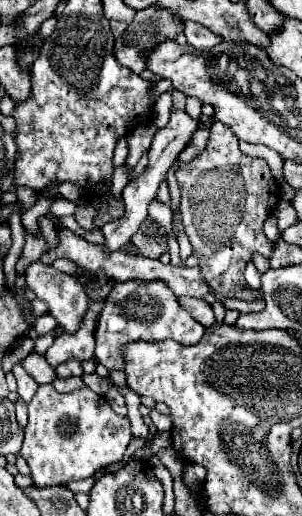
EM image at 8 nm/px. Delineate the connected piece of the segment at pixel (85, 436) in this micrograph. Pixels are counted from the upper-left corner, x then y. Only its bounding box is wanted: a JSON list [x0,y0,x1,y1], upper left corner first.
[21,385,133,487]

